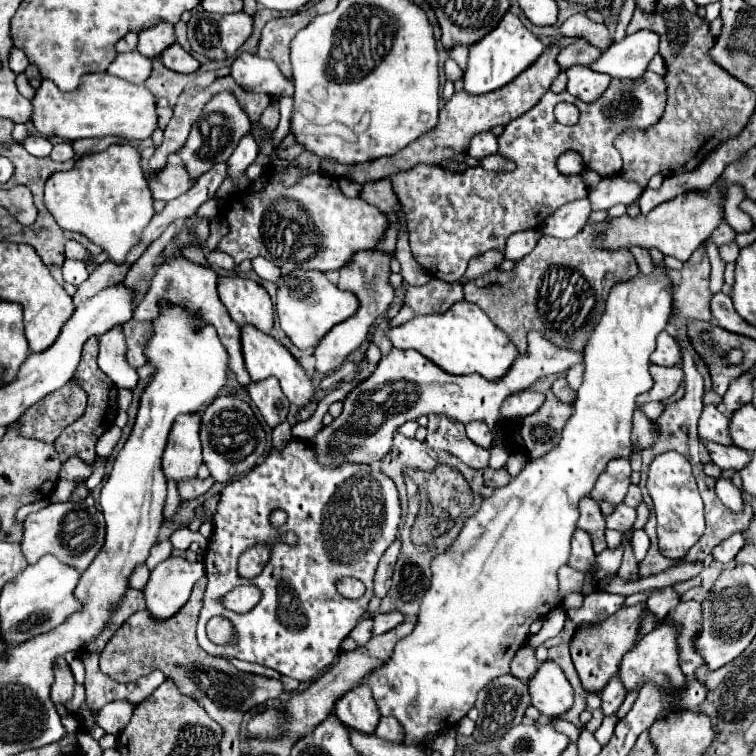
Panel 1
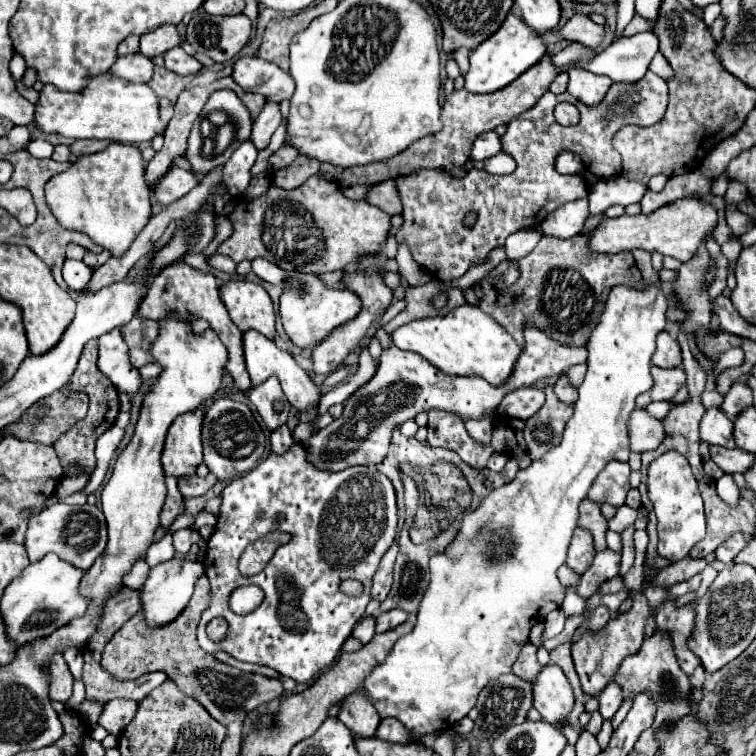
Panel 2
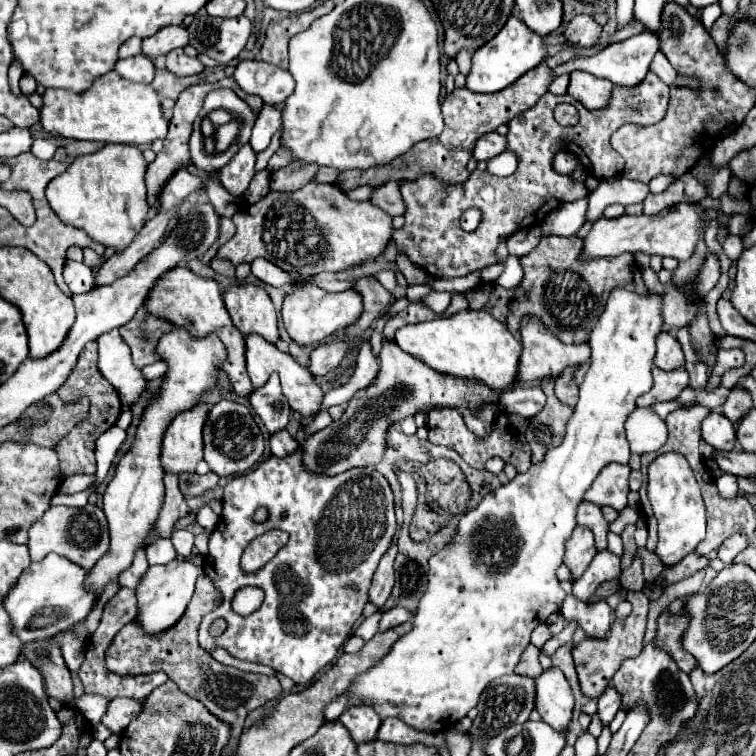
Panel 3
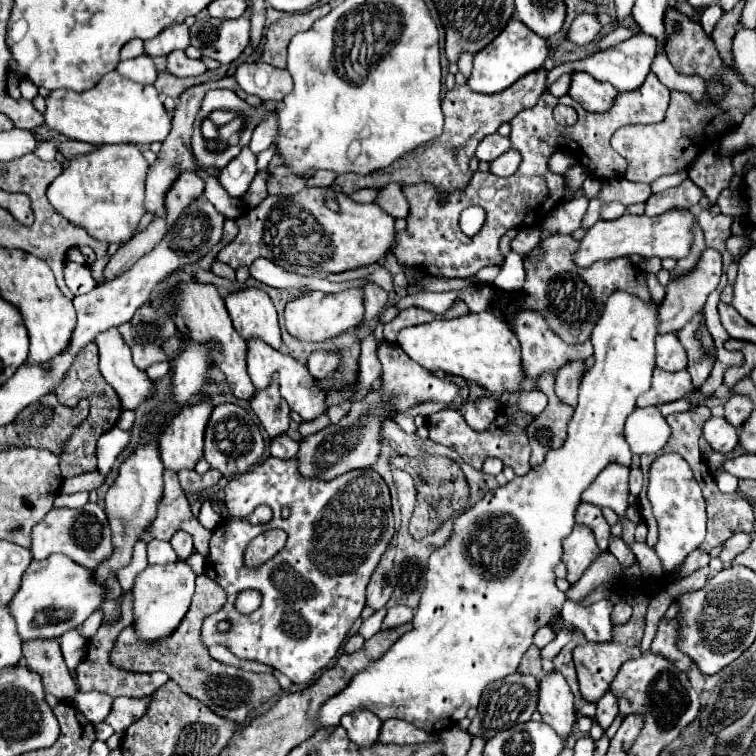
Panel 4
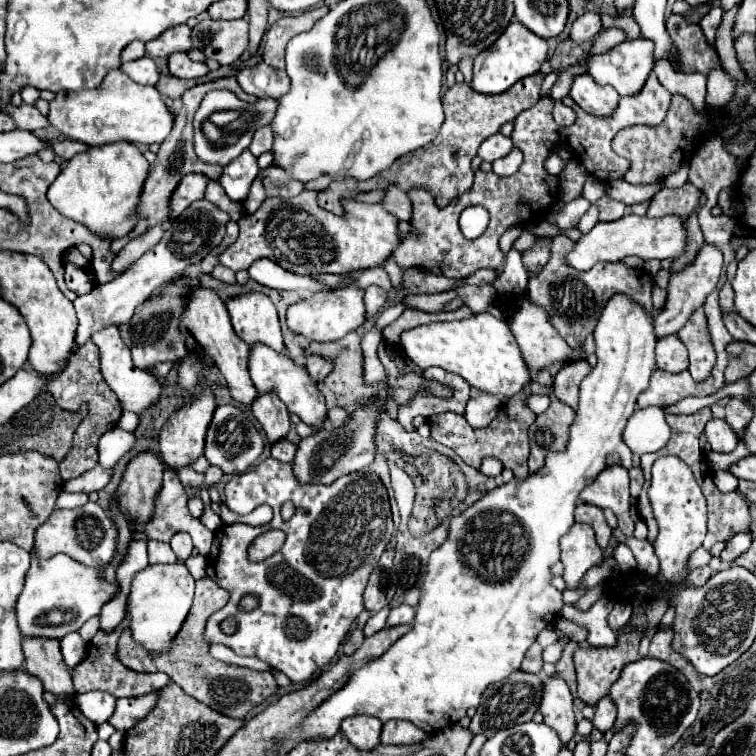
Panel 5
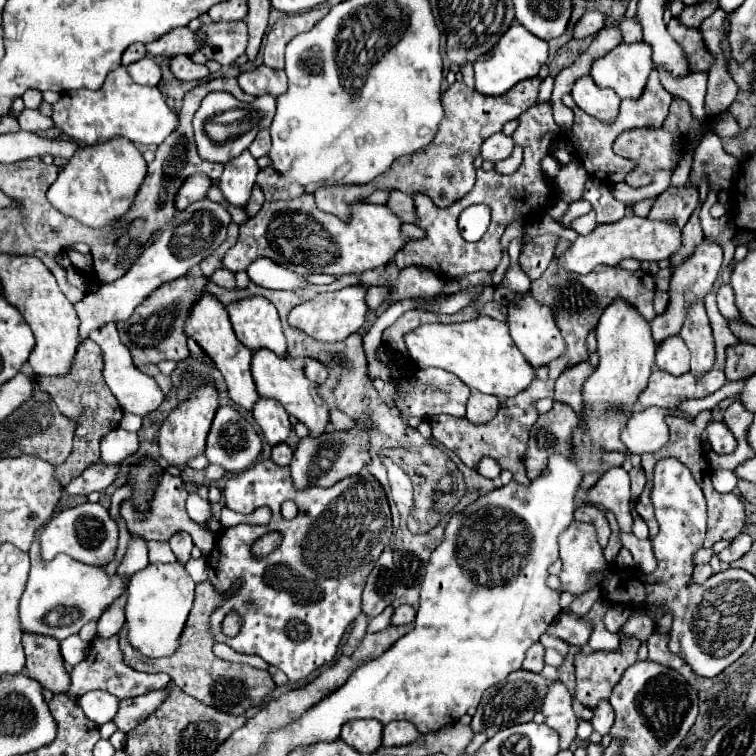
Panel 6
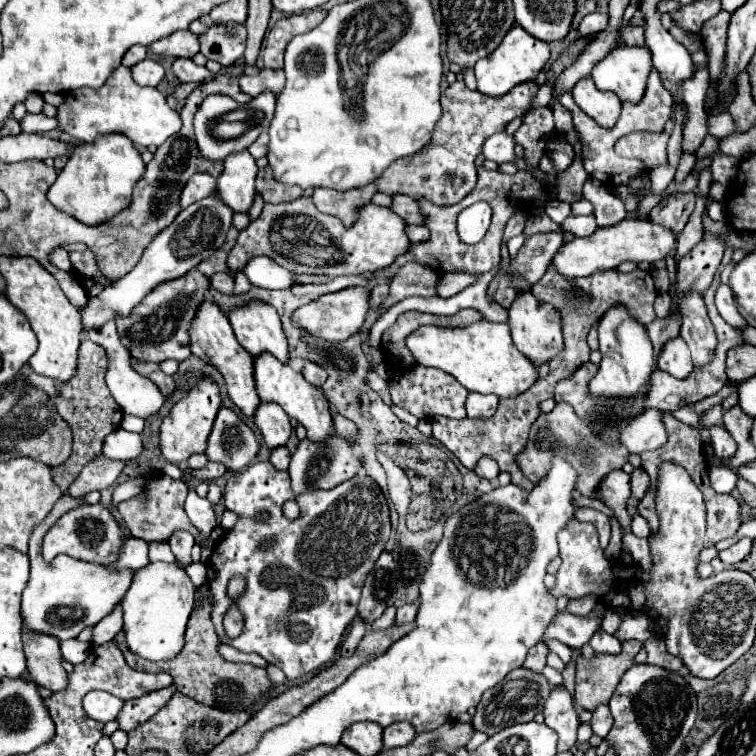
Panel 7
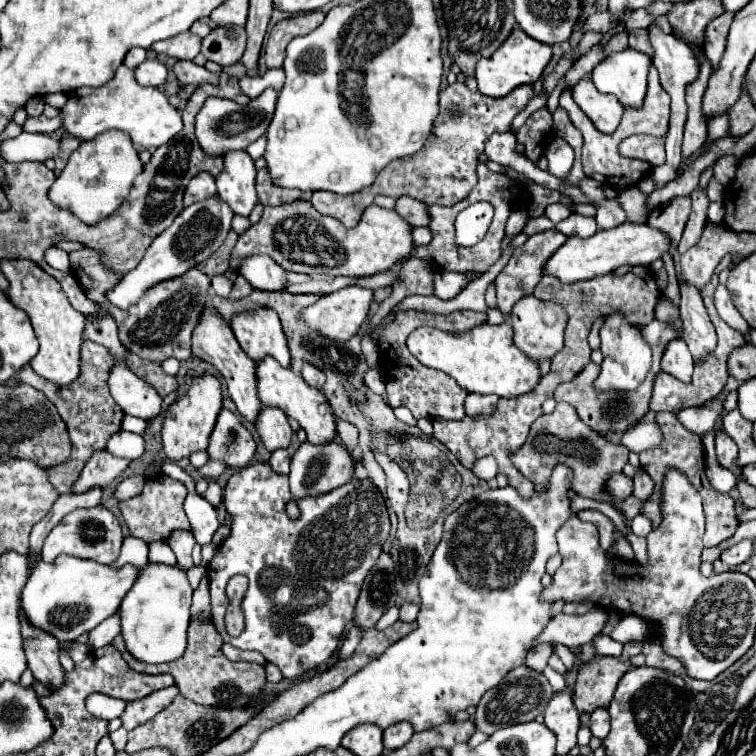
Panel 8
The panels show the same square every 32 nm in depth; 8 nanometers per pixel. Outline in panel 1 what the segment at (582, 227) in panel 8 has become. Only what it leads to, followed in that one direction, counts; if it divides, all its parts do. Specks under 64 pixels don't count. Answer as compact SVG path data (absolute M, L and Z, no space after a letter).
M612 176L612 178L602 178L600 184L590 188L588 198L592 202L592 210L608 210L618 202L628 206L636 202L640 194L642 188L638 184L626 182L622 176Z

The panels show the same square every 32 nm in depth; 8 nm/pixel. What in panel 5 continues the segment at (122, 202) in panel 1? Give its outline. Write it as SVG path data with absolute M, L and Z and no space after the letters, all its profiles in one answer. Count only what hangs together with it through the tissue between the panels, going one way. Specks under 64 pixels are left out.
M128 142L92 146L88 152L76 154L48 188L50 204L70 220L86 226L92 234L104 240L130 236L140 212L140 198L150 164L142 152Z

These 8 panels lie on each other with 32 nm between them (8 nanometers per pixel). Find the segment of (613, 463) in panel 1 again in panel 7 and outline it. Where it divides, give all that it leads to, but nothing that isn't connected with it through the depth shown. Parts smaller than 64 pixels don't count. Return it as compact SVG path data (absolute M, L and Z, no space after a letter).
M612 470L604 476L604 480L598 484L596 500L604 502L618 518L622 530L630 530L632 524L632 516L626 510L628 498L630 498L630 476L624 470Z

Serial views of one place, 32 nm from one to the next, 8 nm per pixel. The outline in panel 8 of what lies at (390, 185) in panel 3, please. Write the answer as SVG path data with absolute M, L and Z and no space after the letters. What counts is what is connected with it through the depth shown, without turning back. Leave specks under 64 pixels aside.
M400 196L400 198L396 198L394 212L398 212L412 226L428 226L426 206L418 200L412 200L408 196Z

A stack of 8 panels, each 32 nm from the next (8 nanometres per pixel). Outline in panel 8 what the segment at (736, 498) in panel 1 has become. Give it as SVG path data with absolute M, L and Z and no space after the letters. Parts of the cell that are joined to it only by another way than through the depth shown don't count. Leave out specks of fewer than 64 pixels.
M708 432L702 438L702 442L704 442L704 458L706 458L706 476L708 476L708 480L710 480L710 484L712 484L714 490L728 494L736 486L736 474L732 474L732 470L722 468L718 464L716 454L714 454L712 432Z

